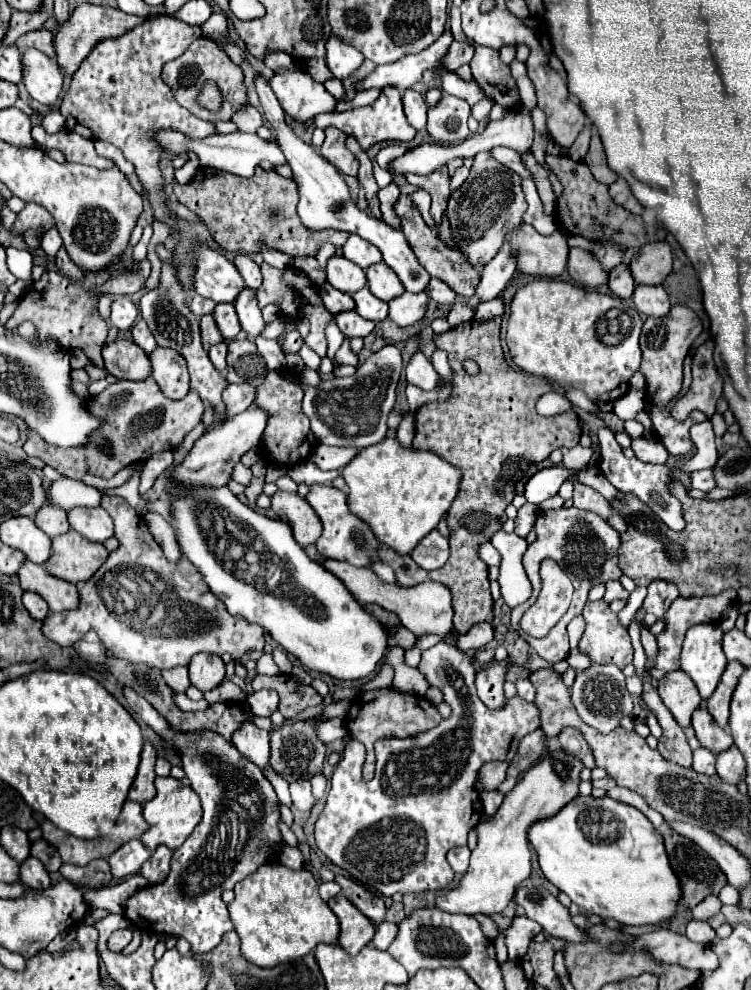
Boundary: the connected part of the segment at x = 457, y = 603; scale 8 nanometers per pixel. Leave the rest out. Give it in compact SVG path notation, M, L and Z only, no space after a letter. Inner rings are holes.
M496 317L496 319L492 319L492 321L488 321L488 323L478 323L478 321L470 321L470 323L464 323L464 325L460 325L460 327L454 327L454 329L448 329L446 333L440 333L440 335L434 335L434 343L436 343L436 347L440 347L440 349L446 349L448 351L448 363L450 363L450 369L456 369L458 365L462 365L464 367L464 361L466 359L472 359L472 361L476 361L476 365L478 365L478 375L474 375L474 377L470 377L468 373L466 375L460 375L460 373L456 373L454 375L454 371L452 371L452 393L450 393L450 397L446 399L446 401L434 401L434 403L424 403L418 411L416 411L416 437L414 437L414 441L412 441L412 447L416 447L416 449L422 449L422 451L434 451L434 453L438 453L442 459L446 459L448 463L452 463L452 465L456 465L456 467L460 467L462 469L462 473L464 473L464 477L462 477L462 483L460 483L460 491L458 491L458 497L454 499L454 503L452 503L452 507L448 509L448 513L446 513L446 521L448 521L448 527L450 527L450 563L446 563L444 567L440 567L440 569L436 569L436 571L424 571L422 567L418 567L414 561L412 561L412 557L410 555L398 555L396 551L390 551L390 547L382 547L380 549L380 561L382 563L388 563L394 571L396 571L396 577L398 577L398 583L400 585L404 585L404 587L408 587L408 585L418 585L418 583L422 583L422 581L428 581L428 579L432 579L432 581L438 581L438 583L444 583L448 589L450 589L450 593L452 593L452 607L454 607L454 629L458 631L458 633L466 633L472 625L476 625L476 623L482 623L482 621L488 621L488 623L492 623L494 621L494 599L492 599L492 595L490 595L490 589L488 589L488 567L486 567L486 563L480 559L480 555L478 555L478 549L480 549L480 545L482 543L486 543L486 541L490 541L492 539L492 535L496 533L496 531L500 531L502 529L502 525L506 523L506 507L512 503L512 499L514 499L514 495L516 495L516 491L514 491L514 487L516 487L516 483L522 479L522 469L526 469L528 465L532 465L532 463L540 463L540 461L544 461L554 449L560 449L560 447L566 447L566 445L570 445L570 435L580 435L580 421L578 421L578 415L574 413L574 411L566 411L566 413L560 413L560 415L554 415L554 417L542 417L542 415L538 415L536 413L536 401L544 395L544 393L548 393L548 391L554 391L554 385L550 383L550 381L546 381L546 379L542 379L542 377L534 377L534 375L526 375L526 373L520 373L520 371L516 371L516 369L512 369L508 363L506 363L506 359L504 359L504 353L502 353L502 347L500 347L500 337L498 337L498 333L500 333L500 317ZM476 533L476 545L478 545L478 549L476 549L476 553L472 553L472 557L470 557L470 537L468 535L474 535Z

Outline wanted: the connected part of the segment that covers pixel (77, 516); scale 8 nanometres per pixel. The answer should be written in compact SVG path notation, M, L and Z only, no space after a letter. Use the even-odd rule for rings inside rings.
M74 507L74 511L68 511L68 523L88 541L102 543L114 535L112 519L102 507Z

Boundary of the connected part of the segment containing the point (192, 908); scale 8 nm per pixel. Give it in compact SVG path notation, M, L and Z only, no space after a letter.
M124 687L128 707L140 715L158 735L176 745L182 753L184 773L190 779L192 789L202 801L202 821L196 825L192 835L172 855L172 869L164 883L136 891L126 905L126 917L132 925L146 933L166 933L184 937L192 945L192 953L212 951L224 933L234 929L228 909L220 899L224 889L234 889L238 881L252 875L270 857L270 847L278 847L278 861L290 869L302 869L304 859L298 849L284 845L278 831L280 811L278 797L262 775L262 771L238 755L238 749L226 743L212 731L198 733L174 733L166 719L146 703L136 691Z

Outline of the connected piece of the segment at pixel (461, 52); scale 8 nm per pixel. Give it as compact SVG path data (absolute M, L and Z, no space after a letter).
M454 41L444 63L448 71L456 71L462 63L470 63L470 59L474 57L474 43L470 41Z

